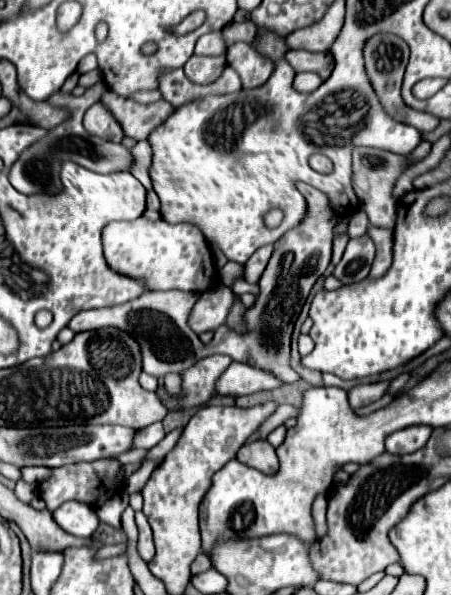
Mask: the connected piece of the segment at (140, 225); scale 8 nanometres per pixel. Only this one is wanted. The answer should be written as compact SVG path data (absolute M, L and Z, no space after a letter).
M139 216L131 222L111 222L103 228L103 252L107 264L131 278L139 278L145 290L205 292L219 286L215 256L203 232L193 224L167 224Z

